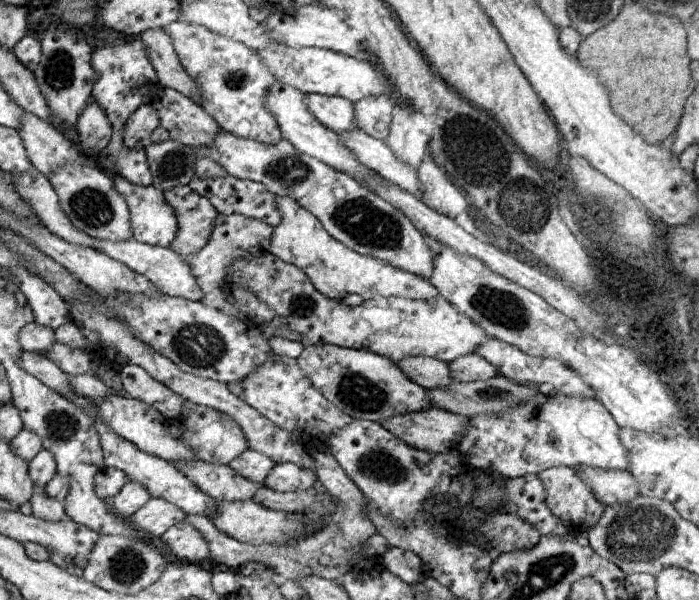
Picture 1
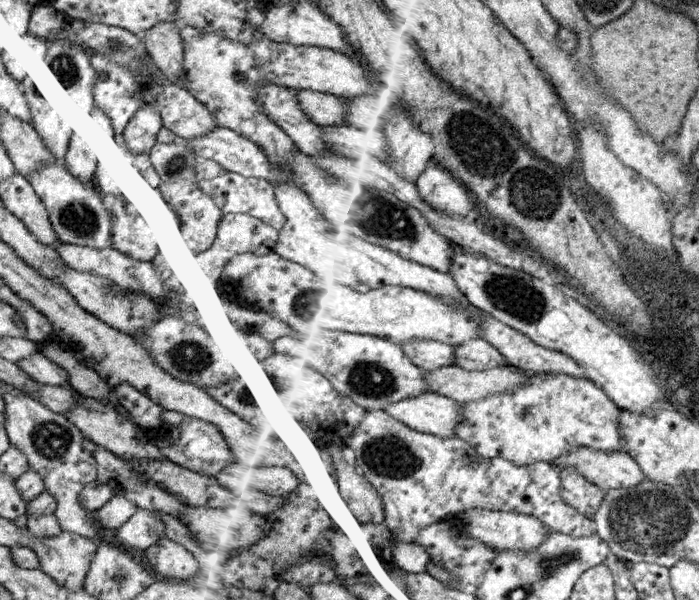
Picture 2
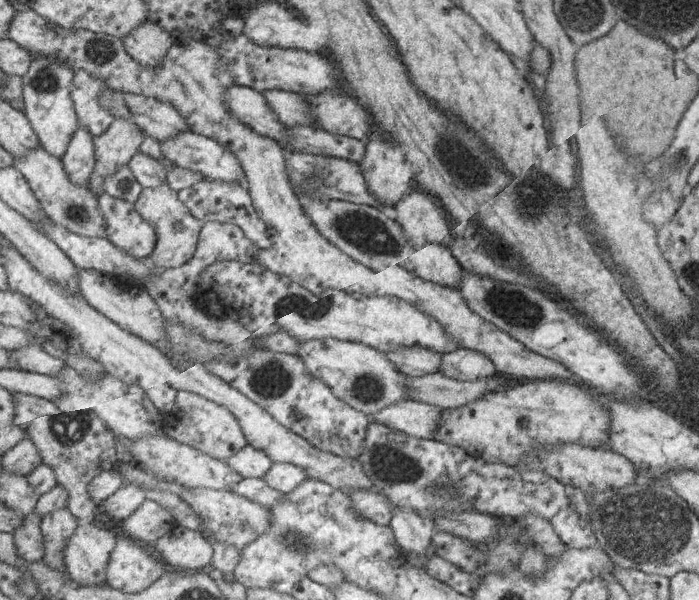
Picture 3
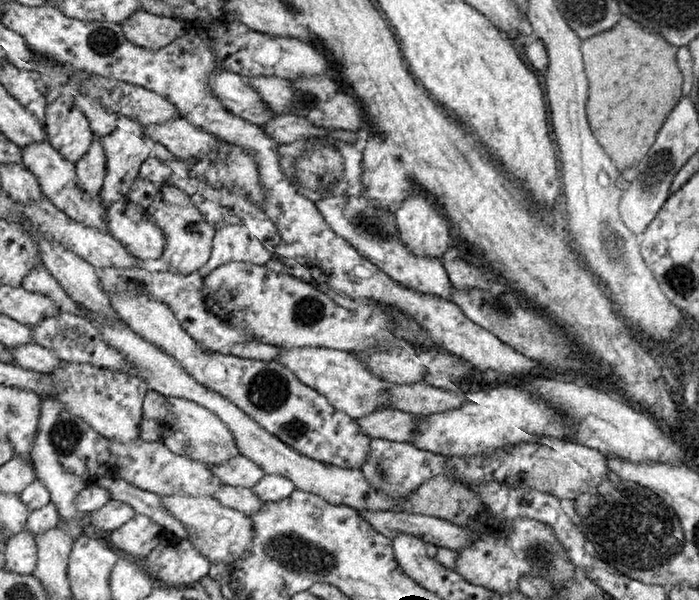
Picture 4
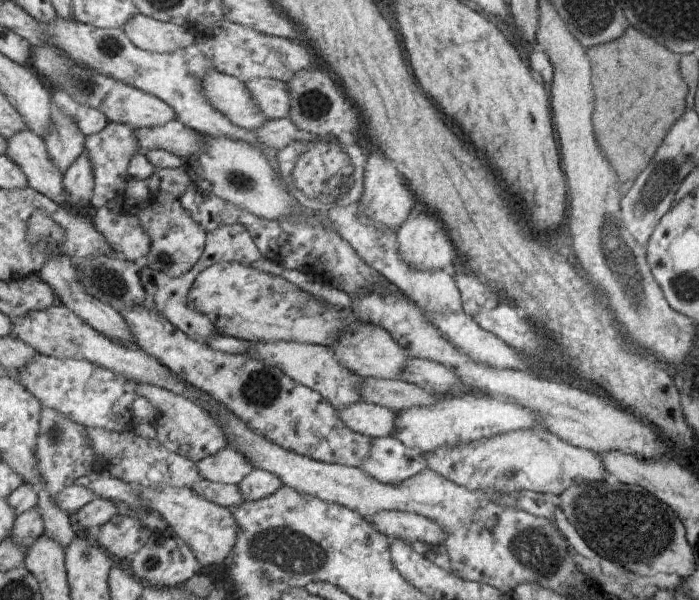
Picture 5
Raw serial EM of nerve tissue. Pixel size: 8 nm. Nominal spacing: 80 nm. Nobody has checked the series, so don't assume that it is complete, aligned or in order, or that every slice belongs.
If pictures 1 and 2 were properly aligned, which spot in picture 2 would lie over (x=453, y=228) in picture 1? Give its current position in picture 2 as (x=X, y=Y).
(x=462, y=218)

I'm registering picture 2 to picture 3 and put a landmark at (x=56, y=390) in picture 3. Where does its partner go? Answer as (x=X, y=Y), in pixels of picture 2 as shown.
(x=54, y=398)

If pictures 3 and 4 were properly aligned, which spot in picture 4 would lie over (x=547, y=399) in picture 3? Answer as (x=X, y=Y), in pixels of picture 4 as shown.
(x=531, y=399)

